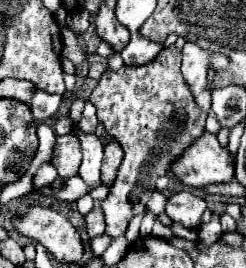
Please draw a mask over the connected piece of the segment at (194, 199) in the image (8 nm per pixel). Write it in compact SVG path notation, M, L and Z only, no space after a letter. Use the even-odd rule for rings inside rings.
M190 191L172 193L168 197L166 209L164 209L164 213L174 223L182 223L184 227L198 227L204 211L206 211L206 201L198 195L192 195Z

